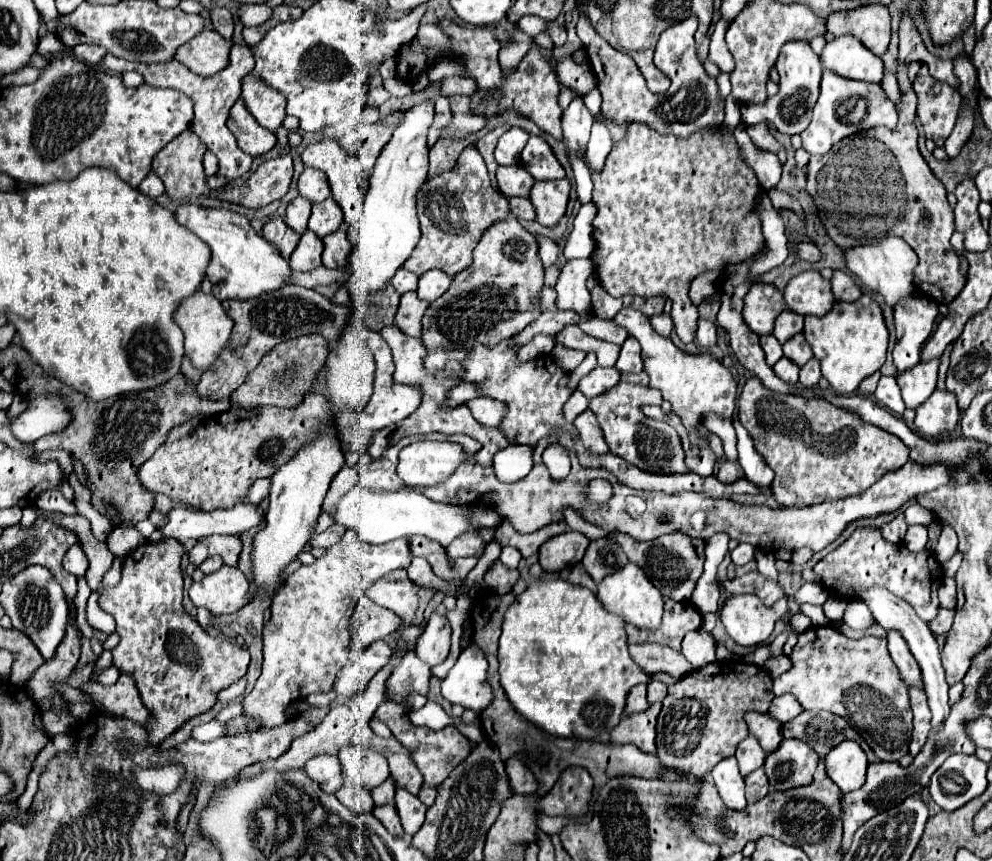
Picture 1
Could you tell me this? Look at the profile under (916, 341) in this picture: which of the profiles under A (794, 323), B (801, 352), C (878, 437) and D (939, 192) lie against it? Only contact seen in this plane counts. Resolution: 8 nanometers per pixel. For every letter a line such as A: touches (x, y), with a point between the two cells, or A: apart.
A: apart
B: apart
C: apart
D: touches (931, 297)

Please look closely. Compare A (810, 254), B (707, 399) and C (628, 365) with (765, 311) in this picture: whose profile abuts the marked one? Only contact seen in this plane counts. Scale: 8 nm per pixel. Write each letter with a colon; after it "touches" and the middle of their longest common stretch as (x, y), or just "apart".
A: apart
B: apart
C: apart

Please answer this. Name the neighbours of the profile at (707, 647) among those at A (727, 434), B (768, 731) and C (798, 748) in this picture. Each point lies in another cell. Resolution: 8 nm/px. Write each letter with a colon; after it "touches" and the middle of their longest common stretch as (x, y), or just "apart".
A: apart
B: apart
C: apart

